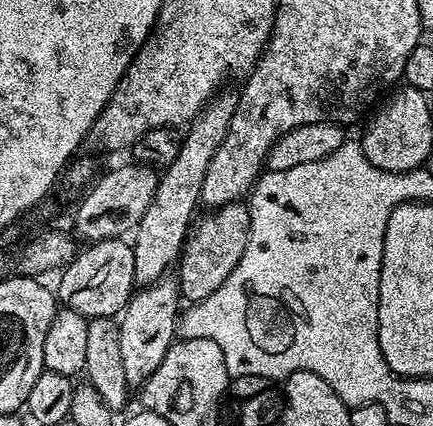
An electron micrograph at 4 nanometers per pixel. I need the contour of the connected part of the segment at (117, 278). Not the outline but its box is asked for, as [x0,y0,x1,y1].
[56,238,136,319]

